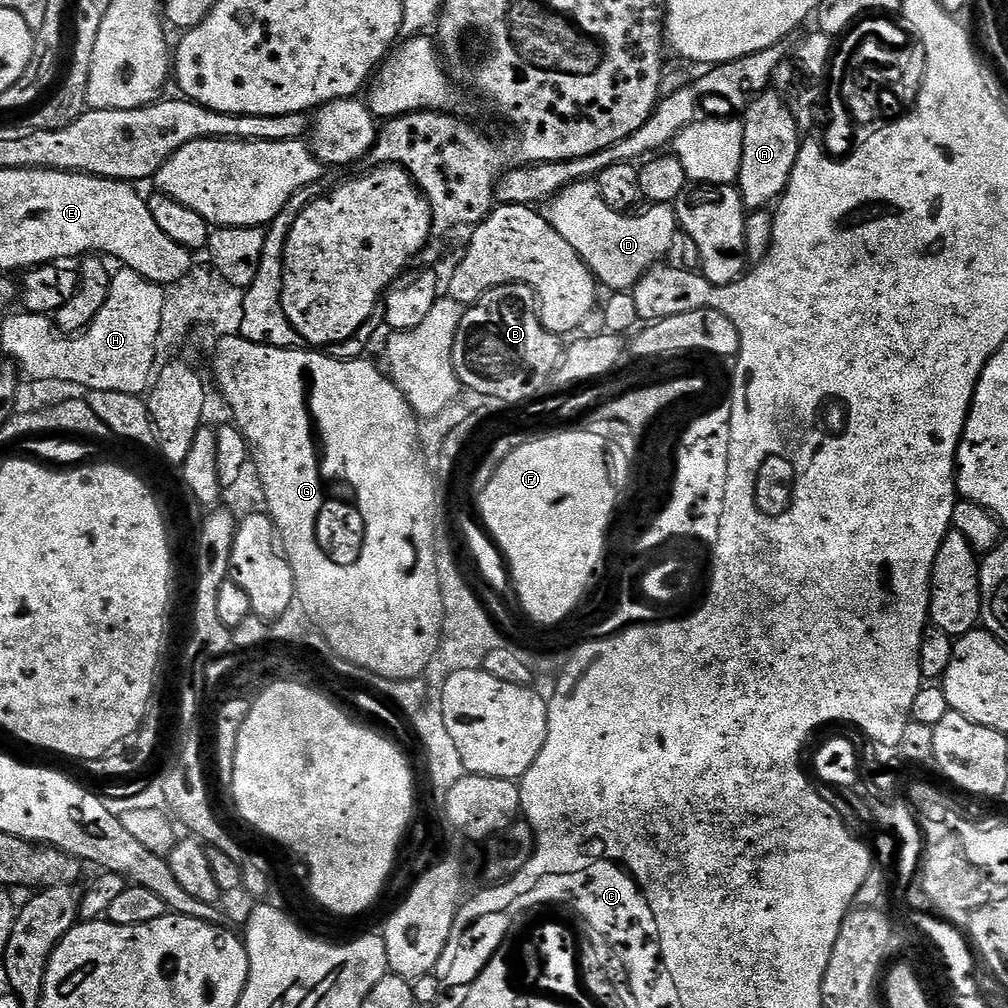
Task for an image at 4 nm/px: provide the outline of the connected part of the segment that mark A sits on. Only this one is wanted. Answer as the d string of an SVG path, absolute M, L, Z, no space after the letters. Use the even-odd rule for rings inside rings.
M769 90L760 93L743 109L742 123L742 166L735 182L745 209L764 210L775 205L784 195L786 186L794 174L794 162L800 157L802 143L801 125L796 123L794 114L784 105L780 93Z

